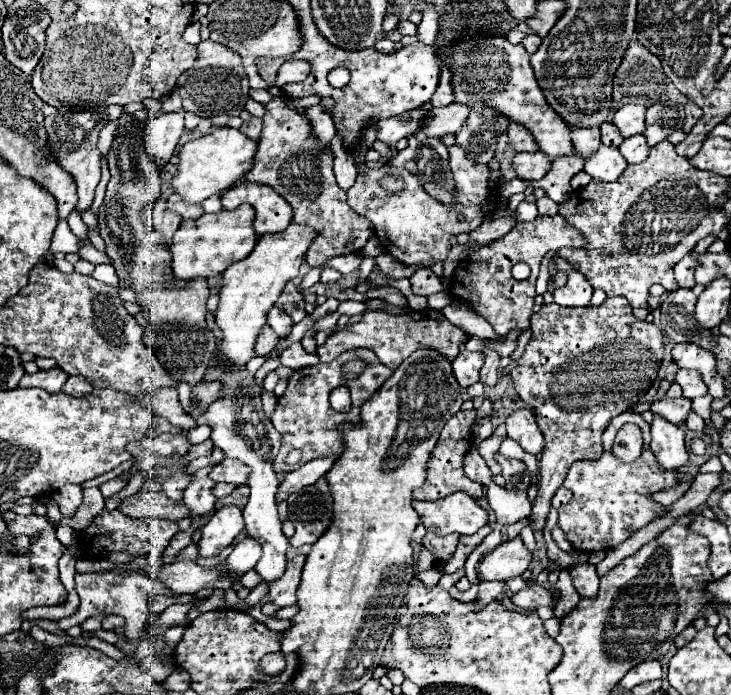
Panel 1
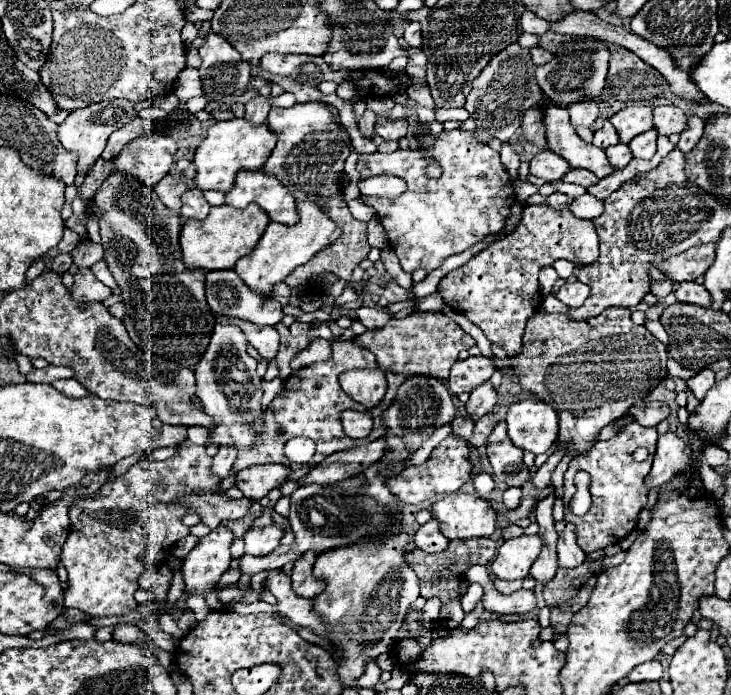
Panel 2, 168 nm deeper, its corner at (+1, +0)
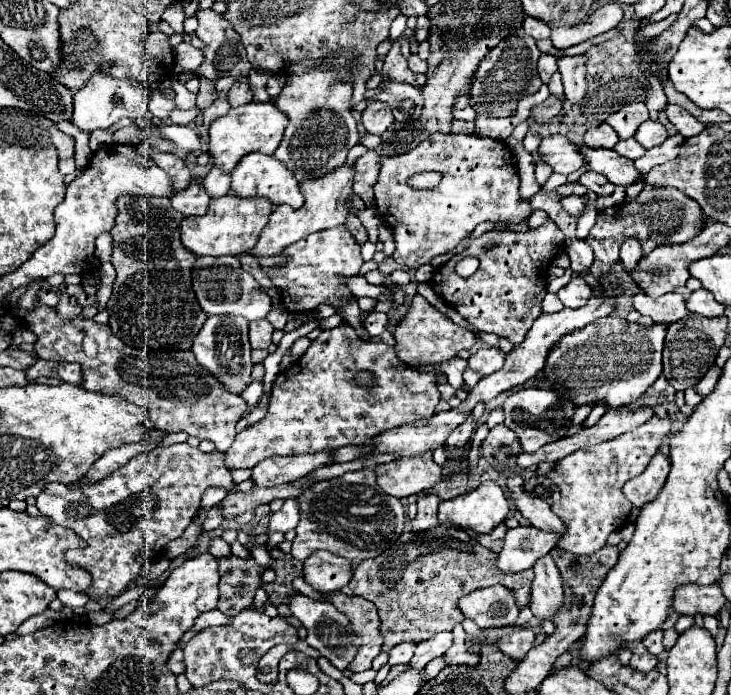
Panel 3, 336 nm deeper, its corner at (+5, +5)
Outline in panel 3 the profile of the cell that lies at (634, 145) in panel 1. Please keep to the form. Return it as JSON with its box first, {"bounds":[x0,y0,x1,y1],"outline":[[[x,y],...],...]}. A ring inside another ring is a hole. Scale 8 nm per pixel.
{"bounds":[635,119,669,149],"outline":[[[647,119],[635,133],[635,139],[645,147],[645,149],[651,149],[655,145],[661,145],[665,139],[669,137],[667,133],[667,127],[661,125],[659,121],[651,121]]]}

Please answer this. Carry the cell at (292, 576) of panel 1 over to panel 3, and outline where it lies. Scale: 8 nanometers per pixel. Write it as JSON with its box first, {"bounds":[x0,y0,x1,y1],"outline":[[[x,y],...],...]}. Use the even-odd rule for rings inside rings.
{"bounds":[305,551,353,591],"outline":[[[315,551],[309,559],[305,559],[305,581],[315,591],[339,591],[351,581],[353,563],[339,555],[331,555],[329,551]]]}

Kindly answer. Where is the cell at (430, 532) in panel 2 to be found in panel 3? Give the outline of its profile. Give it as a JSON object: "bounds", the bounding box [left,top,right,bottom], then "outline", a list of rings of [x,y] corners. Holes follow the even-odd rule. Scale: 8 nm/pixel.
{"bounds":[411,495,437,531],"outline":[[[423,495],[417,499],[417,517],[411,521],[413,531],[427,531],[437,525],[437,495]]]}

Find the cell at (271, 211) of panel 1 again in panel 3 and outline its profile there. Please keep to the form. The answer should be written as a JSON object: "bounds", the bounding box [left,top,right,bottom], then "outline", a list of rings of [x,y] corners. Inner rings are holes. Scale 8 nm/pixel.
{"bounds":[231,153,303,209],"outline":[[[251,153],[245,155],[237,167],[231,171],[231,191],[237,197],[267,197],[271,203],[281,205],[287,203],[295,209],[299,209],[303,205],[303,193],[299,191],[299,183],[293,177],[293,173],[275,157],[271,155],[259,155],[259,153]]]}

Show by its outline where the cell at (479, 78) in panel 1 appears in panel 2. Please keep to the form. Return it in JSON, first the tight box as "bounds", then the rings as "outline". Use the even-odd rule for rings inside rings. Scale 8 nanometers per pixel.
{"bounds":[537,96,613,178],"outline":[[[545,96],[539,100],[537,108],[543,112],[547,148],[551,152],[563,156],[571,164],[571,168],[585,168],[597,178],[609,176],[613,172],[605,152],[579,138],[569,122],[569,114],[565,108],[551,104],[551,100],[547,100]]]}

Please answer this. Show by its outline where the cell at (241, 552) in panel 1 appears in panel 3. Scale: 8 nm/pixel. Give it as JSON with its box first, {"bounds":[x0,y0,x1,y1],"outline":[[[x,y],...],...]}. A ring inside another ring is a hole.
{"bounds":[269,499,299,533],"outline":[[[287,499],[283,503],[283,507],[271,515],[271,523],[269,523],[269,533],[273,531],[283,531],[287,533],[289,529],[295,529],[299,523],[299,501],[297,499]]]}

